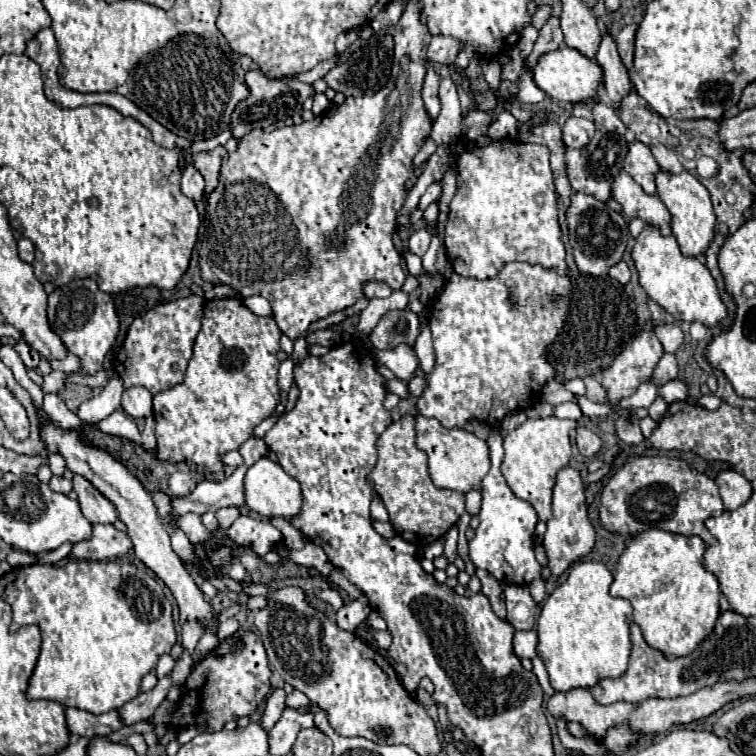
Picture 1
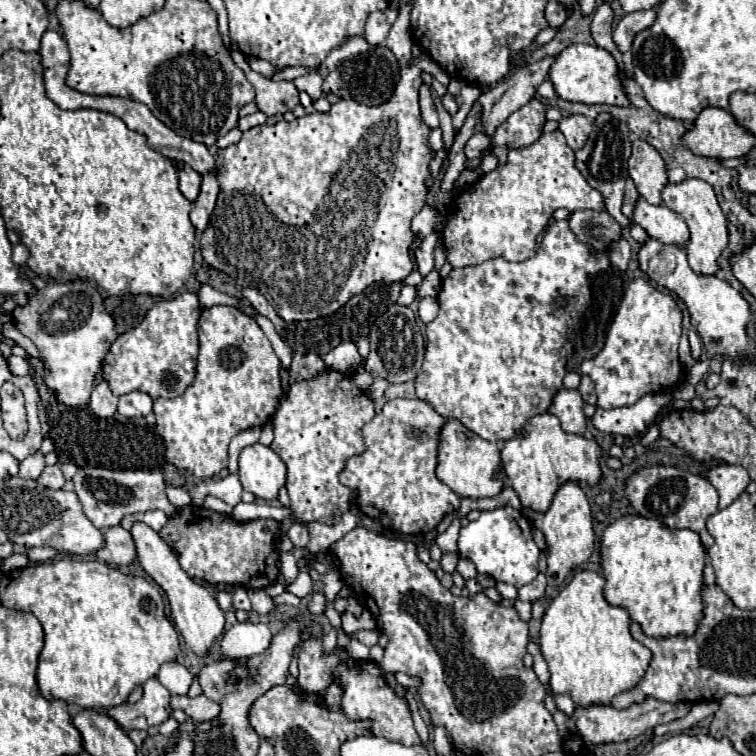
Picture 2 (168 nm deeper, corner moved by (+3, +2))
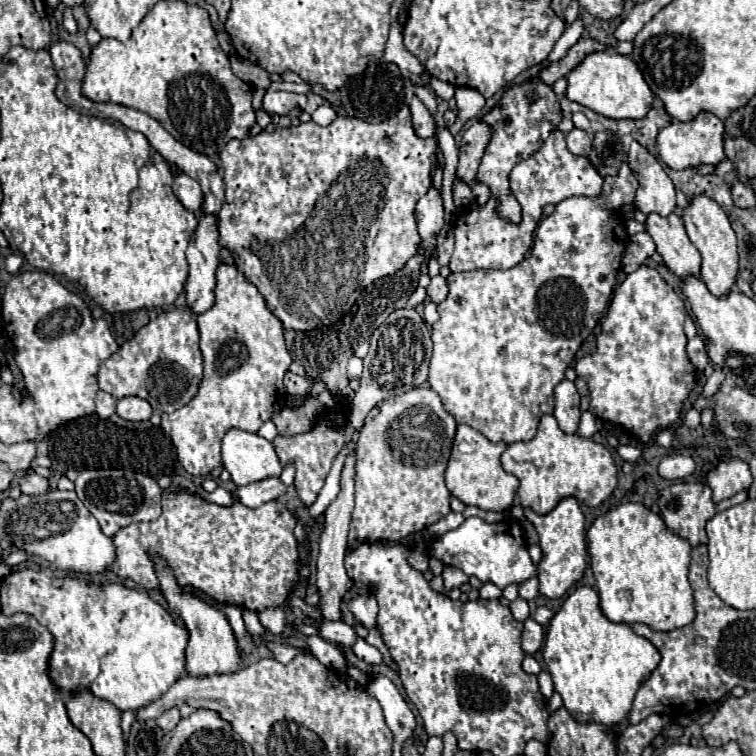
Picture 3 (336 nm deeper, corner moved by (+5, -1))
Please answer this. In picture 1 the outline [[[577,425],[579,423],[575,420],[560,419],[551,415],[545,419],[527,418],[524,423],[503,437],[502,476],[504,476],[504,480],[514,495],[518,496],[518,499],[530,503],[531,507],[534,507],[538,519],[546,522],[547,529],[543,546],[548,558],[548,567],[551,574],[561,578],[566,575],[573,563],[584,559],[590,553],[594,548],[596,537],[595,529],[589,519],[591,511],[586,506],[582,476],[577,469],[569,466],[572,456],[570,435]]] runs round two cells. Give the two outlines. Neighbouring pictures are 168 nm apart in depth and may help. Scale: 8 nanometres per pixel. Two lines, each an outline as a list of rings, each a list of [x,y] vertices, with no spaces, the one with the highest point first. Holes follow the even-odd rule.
[[[551,415],[545,419],[527,418],[503,437],[502,476],[518,499],[527,501],[534,507],[540,521],[548,522],[553,514],[551,500],[556,473],[562,467],[569,466],[572,456],[570,435],[577,425],[579,423],[575,420],[560,419]]]
[[[562,467],[556,473],[556,482],[551,500],[553,514],[551,519],[546,522],[547,529],[543,539],[543,546],[551,574],[561,578],[566,575],[573,563],[584,559],[594,548],[596,533],[589,519],[591,511],[586,506],[584,490],[582,476],[574,467]]]

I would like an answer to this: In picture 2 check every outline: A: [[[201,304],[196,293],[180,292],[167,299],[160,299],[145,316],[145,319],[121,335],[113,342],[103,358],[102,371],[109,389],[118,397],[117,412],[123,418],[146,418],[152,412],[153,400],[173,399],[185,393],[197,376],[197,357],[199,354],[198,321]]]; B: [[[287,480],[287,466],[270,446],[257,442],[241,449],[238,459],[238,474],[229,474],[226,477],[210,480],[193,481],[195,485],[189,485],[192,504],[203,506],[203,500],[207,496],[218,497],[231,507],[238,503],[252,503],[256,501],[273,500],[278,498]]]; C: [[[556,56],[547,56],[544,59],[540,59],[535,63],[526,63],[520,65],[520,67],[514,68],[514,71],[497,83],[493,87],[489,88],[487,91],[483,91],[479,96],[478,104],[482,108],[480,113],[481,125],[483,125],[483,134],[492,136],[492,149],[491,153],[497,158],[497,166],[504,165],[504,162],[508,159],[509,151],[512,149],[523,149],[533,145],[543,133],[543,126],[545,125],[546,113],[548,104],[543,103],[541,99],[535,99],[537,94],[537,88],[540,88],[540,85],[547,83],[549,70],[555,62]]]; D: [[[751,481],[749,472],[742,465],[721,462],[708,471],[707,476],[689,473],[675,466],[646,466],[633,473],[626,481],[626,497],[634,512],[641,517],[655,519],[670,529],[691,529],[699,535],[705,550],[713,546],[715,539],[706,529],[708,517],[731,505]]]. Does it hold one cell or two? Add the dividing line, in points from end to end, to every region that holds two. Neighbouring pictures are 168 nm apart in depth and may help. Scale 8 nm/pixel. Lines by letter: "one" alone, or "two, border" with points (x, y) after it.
A: two, border (118, 397), (131, 390), (140, 390), (152, 400)
B: two, border (238, 474), (240, 484), (247, 491), (252, 492), (257, 500)
C: two, border (534, 99), (532, 98), (515, 110), (494, 131), (492, 136)
D: two, border (707, 477), (710, 484), (716, 490), (718, 509)

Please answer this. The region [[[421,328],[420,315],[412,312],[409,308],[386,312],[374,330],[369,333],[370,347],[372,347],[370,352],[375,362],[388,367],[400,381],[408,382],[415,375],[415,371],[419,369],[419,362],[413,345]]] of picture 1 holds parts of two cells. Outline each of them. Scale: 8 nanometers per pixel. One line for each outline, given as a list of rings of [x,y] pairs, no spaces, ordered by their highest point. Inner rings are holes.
[[[409,308],[388,311],[369,333],[370,347],[377,350],[393,349],[400,343],[413,346],[422,325],[420,315]]]
[[[400,343],[393,349],[370,349],[376,363],[385,365],[400,381],[408,382],[419,369],[419,362],[414,346]]]

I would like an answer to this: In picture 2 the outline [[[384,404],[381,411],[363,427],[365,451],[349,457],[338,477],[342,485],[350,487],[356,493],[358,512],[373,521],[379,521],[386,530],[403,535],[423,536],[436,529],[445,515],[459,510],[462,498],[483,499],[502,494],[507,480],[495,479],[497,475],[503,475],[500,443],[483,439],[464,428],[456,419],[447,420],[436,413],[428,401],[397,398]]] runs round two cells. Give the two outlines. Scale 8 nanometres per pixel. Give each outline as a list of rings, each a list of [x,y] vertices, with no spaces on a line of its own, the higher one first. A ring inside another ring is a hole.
[[[418,398],[391,399],[384,404],[381,411],[363,427],[365,451],[347,459],[347,464],[340,471],[338,479],[342,485],[354,490],[355,504],[362,515],[379,521],[386,530],[403,535],[423,536],[436,529],[445,515],[459,510],[462,500],[452,489],[439,481],[436,474],[440,430],[447,424],[447,419],[436,413],[428,401]]]
[[[456,419],[447,420],[447,424],[440,430],[440,444],[438,450],[438,464],[436,468],[437,479],[444,485],[447,485],[460,498],[483,499],[495,497],[502,494],[502,490],[507,486],[507,480],[501,478],[497,481],[497,475],[503,475],[502,472],[501,445],[498,442],[487,441],[470,429],[464,428],[460,421]]]

